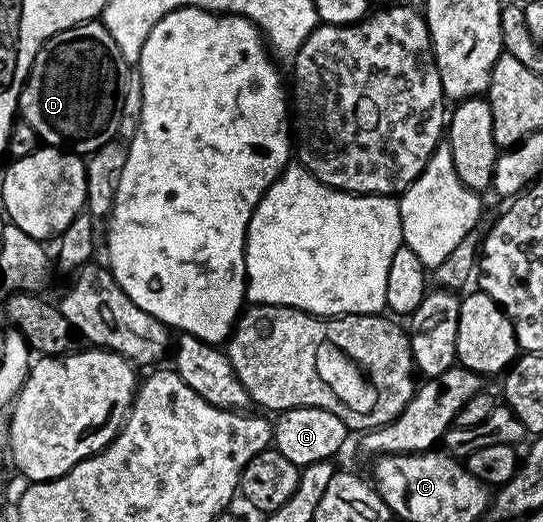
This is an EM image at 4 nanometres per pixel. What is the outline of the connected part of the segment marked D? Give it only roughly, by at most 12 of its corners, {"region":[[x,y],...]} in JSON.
{"region":[[102,21],[43,42],[18,114],[83,157],[118,136],[123,54]]}

